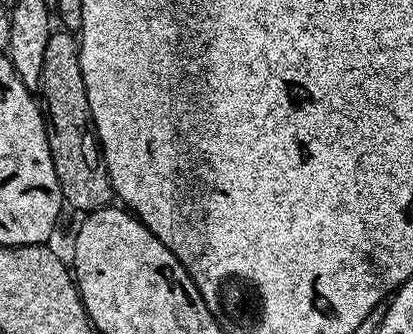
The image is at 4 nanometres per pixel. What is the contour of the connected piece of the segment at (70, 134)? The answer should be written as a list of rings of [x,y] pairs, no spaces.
[[[67,30],[53,31],[46,42],[46,54],[42,54],[42,74],[38,85],[38,96],[42,101],[42,111],[48,130],[48,145],[54,162],[54,170],[60,183],[60,198],[65,205],[77,208],[80,214],[97,212],[99,208],[109,207],[113,203],[114,193],[108,174],[104,170],[104,161],[100,151],[100,140],[96,137],[96,127],[92,125],[90,102],[86,98],[86,82],[82,82],[80,65],[80,42]]]

